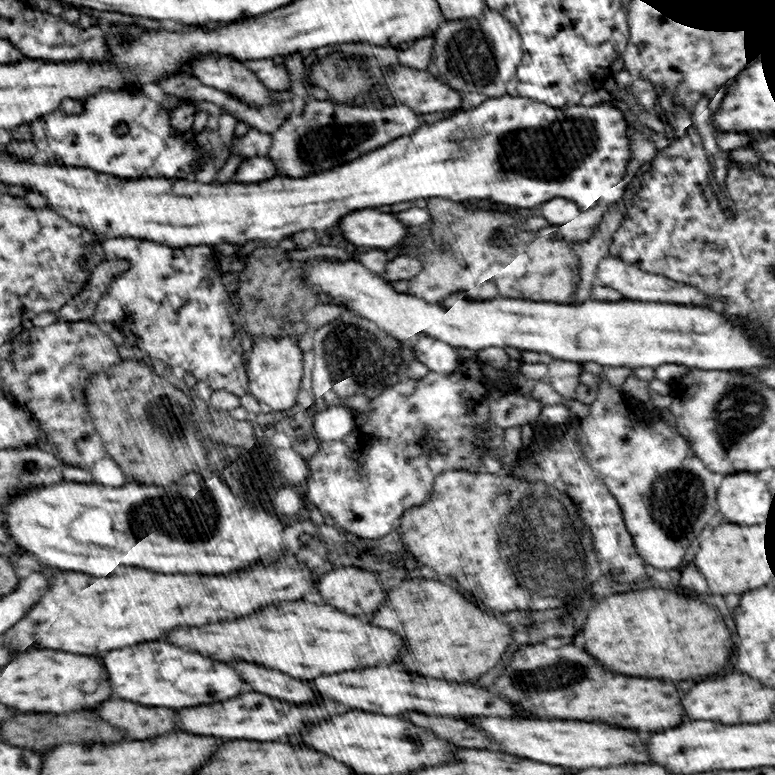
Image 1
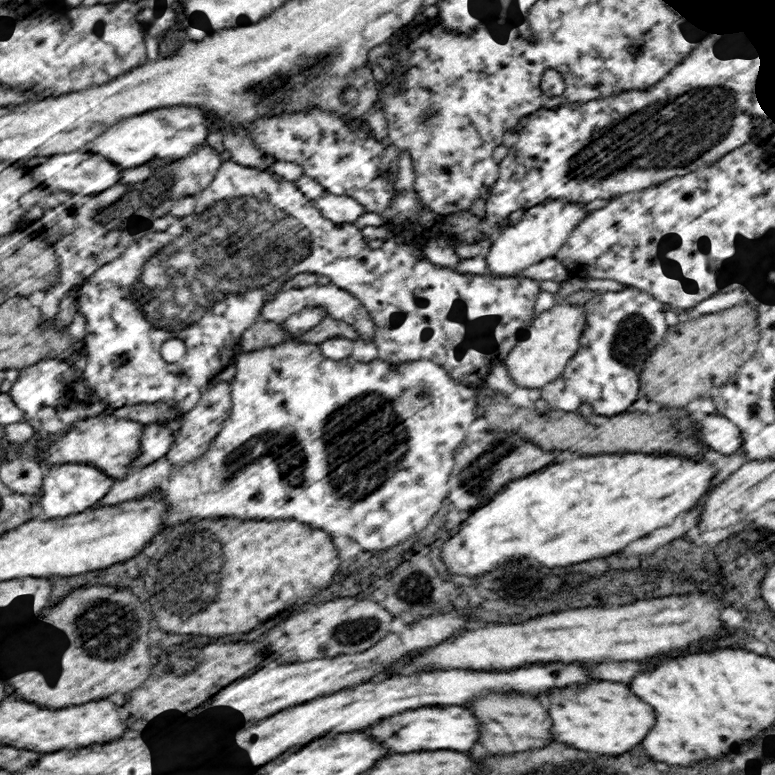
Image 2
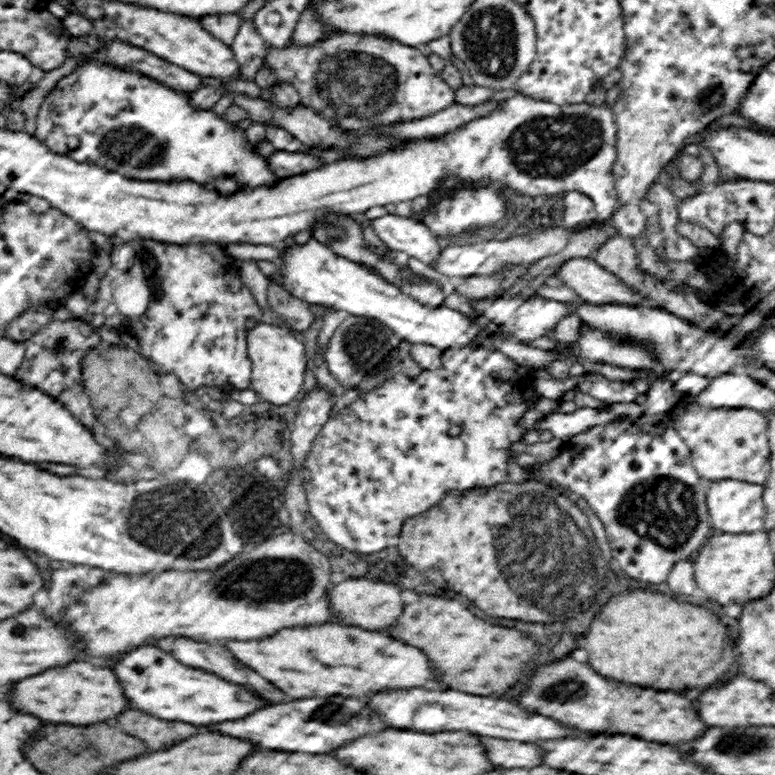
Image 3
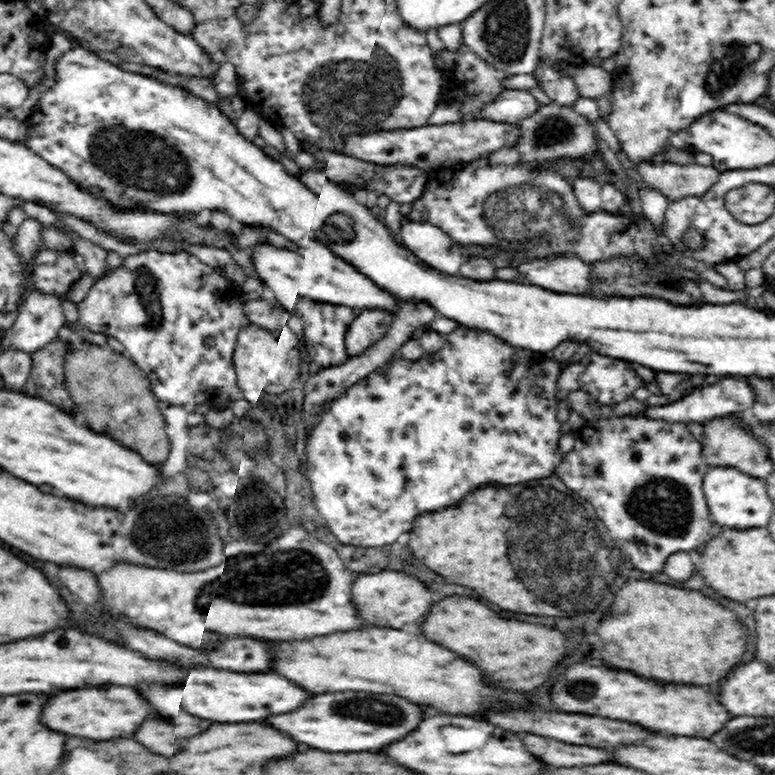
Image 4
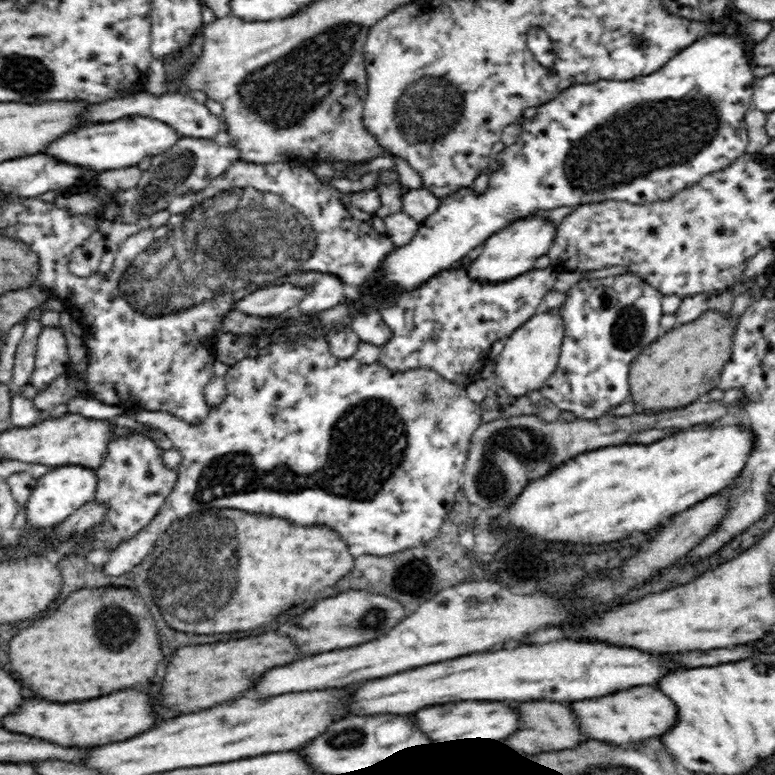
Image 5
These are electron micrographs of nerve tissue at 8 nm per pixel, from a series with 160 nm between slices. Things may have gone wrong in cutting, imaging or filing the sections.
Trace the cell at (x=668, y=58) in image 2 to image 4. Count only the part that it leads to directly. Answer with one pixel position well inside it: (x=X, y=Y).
(x=346, y=86)

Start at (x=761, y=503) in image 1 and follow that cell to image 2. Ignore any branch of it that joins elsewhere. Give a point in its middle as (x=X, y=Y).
(x=67, y=489)

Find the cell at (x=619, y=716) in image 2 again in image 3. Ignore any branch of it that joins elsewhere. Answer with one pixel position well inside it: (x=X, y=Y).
(x=81, y=694)

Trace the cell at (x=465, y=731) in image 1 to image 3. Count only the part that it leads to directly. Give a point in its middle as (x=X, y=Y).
(x=508, y=755)

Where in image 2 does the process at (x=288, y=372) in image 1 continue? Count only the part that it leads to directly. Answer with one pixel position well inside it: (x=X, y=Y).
(x=551, y=339)

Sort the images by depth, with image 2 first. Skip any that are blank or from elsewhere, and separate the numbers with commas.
2, 5, 4, 3, 1

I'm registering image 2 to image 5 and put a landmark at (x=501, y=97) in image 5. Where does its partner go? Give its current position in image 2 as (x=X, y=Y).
(x=501, y=97)

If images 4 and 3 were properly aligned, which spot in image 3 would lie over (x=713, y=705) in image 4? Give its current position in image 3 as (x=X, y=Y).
(x=710, y=715)

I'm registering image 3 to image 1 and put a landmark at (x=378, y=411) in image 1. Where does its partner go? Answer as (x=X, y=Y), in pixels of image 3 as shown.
(x=370, y=418)

